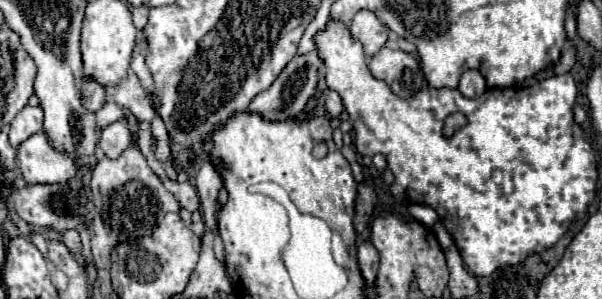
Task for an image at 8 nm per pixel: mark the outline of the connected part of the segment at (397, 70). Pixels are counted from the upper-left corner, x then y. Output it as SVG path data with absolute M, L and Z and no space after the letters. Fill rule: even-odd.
M380 50L380 54L368 60L368 68L374 78L384 80L400 98L412 98L418 94L424 80L418 60L402 50Z

